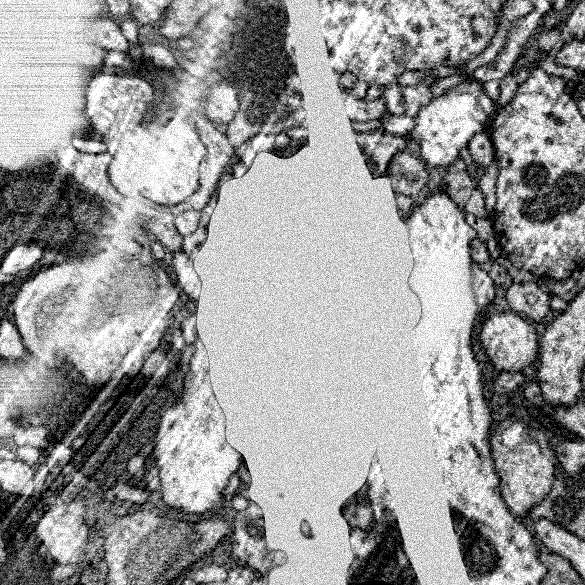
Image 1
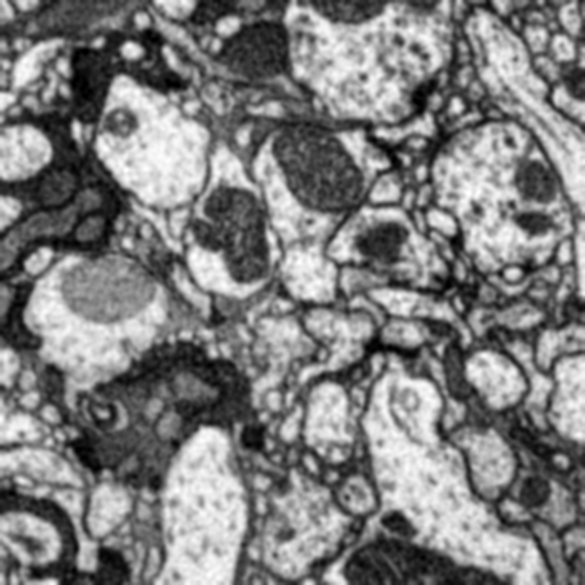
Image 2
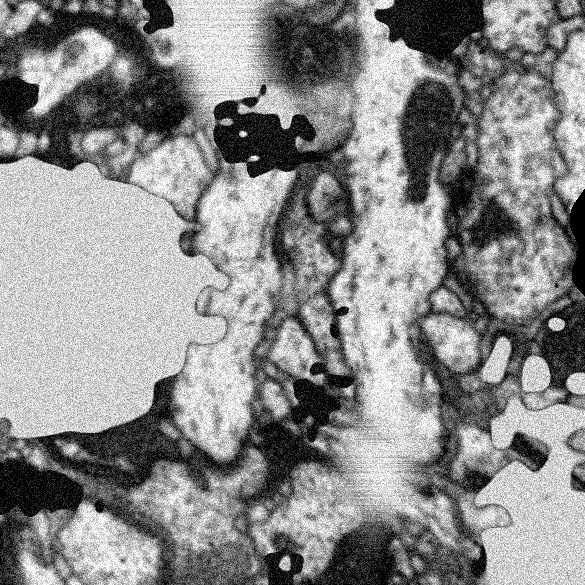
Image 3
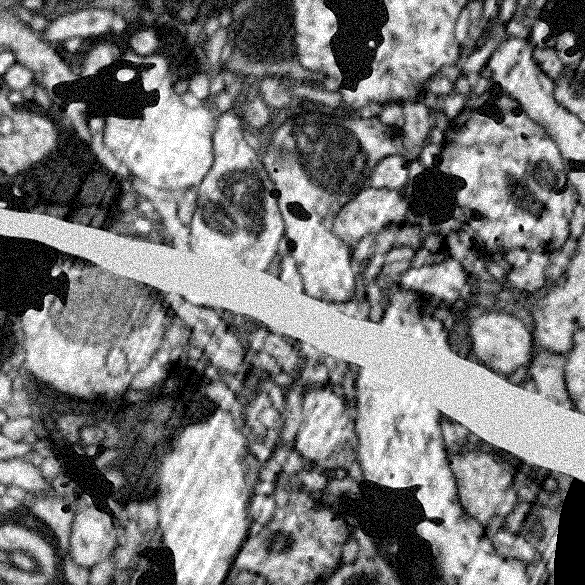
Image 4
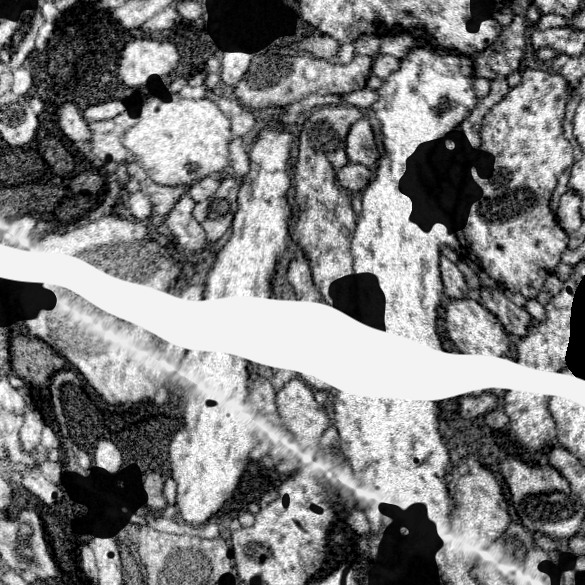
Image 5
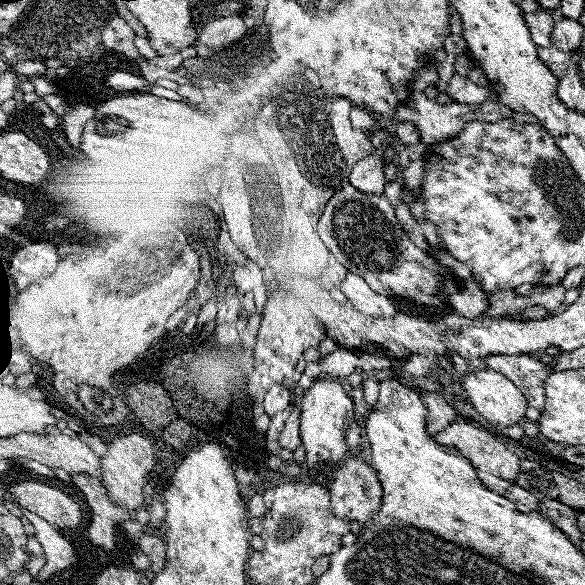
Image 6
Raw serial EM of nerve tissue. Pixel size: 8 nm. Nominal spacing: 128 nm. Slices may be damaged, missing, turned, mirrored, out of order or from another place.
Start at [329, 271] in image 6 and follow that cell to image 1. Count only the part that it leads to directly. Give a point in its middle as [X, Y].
[456, 182]

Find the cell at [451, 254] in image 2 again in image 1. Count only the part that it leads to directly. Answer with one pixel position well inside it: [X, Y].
[524, 298]

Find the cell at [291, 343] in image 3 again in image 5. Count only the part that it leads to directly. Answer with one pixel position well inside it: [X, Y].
[303, 414]

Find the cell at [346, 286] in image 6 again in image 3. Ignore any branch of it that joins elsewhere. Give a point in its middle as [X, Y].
[443, 300]

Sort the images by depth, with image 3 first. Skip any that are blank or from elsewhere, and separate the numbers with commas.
3, 5, 1, 4, 2, 6

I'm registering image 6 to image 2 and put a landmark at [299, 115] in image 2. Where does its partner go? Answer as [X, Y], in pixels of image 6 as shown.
[298, 93]

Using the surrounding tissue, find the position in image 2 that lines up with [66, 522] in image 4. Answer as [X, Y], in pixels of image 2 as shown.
[73, 502]

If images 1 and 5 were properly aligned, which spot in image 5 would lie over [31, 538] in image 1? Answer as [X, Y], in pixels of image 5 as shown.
[81, 557]

